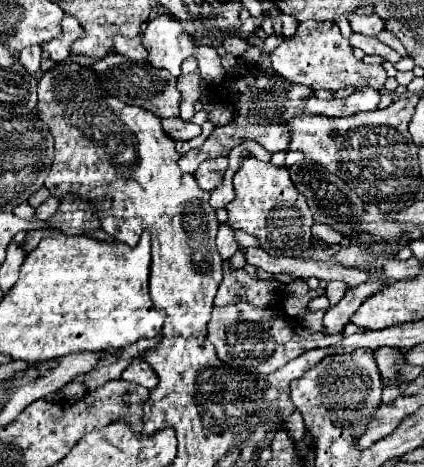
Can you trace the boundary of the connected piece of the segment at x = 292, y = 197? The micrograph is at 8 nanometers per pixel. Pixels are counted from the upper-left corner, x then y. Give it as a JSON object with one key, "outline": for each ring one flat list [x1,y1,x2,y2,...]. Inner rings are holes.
{"outline":[[253,156,243,158,243,166,233,178,235,200,227,206,227,224,235,230,245,230,259,240,259,248,271,256,299,256,311,248,313,216,307,200,289,178,287,168,277,168,271,162,261,162]]}

